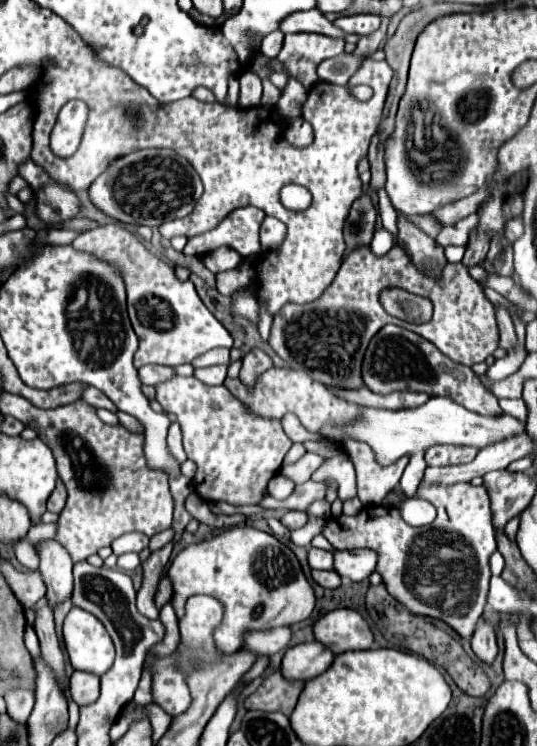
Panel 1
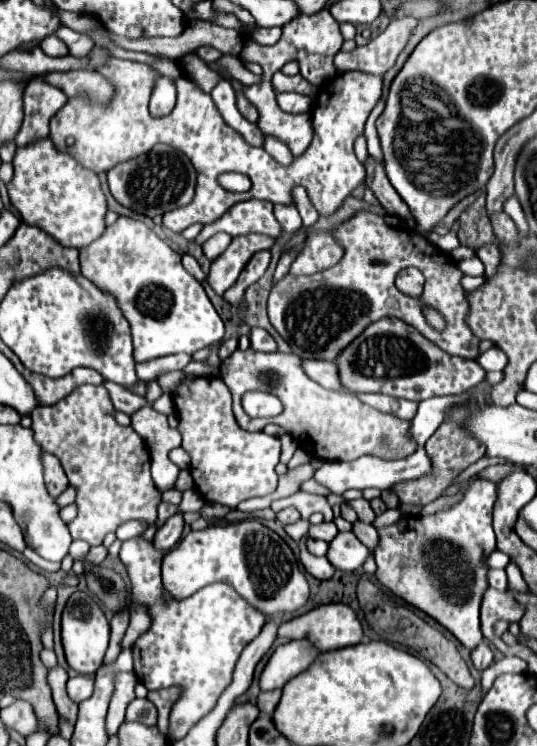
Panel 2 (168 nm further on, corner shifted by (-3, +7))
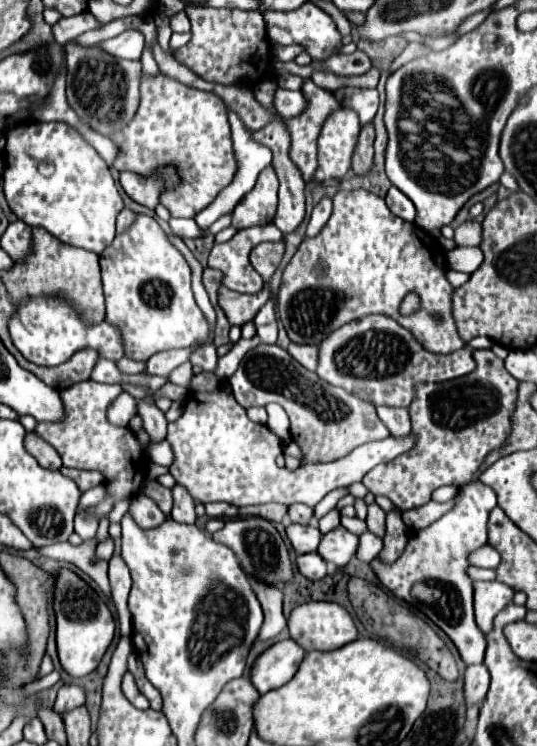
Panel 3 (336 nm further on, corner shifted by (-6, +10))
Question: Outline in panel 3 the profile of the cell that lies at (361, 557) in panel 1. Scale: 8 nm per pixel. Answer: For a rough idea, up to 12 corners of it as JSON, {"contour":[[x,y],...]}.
{"contour":[[339,525],[323,535],[317,553],[335,567],[355,555],[359,537]]}

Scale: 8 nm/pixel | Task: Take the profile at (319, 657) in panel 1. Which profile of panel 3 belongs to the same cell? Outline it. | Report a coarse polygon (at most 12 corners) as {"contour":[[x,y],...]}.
{"contour":[[293,639],[265,649],[251,667],[259,693],[285,685],[305,651]]}

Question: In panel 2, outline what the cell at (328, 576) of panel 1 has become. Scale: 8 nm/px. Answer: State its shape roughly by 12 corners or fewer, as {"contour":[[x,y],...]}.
{"contour":[[310,532],[300,540],[300,560],[318,580],[330,580],[334,566],[306,548]]}

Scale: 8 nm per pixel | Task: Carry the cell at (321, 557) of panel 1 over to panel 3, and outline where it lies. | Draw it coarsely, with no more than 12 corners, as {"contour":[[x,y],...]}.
{"contour":[[289,523],[287,537],[297,555],[319,547],[321,531],[315,525]]}

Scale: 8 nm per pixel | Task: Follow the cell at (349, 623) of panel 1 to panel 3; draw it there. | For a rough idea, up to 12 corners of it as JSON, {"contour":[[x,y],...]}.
{"contour":[[309,601],[291,611],[291,639],[333,651],[357,639],[341,605]]}

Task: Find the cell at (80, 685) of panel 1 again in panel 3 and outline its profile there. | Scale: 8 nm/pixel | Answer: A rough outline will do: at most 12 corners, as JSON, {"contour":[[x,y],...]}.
{"contour":[[63,685],[53,709],[59,715],[85,705],[79,685]]}

